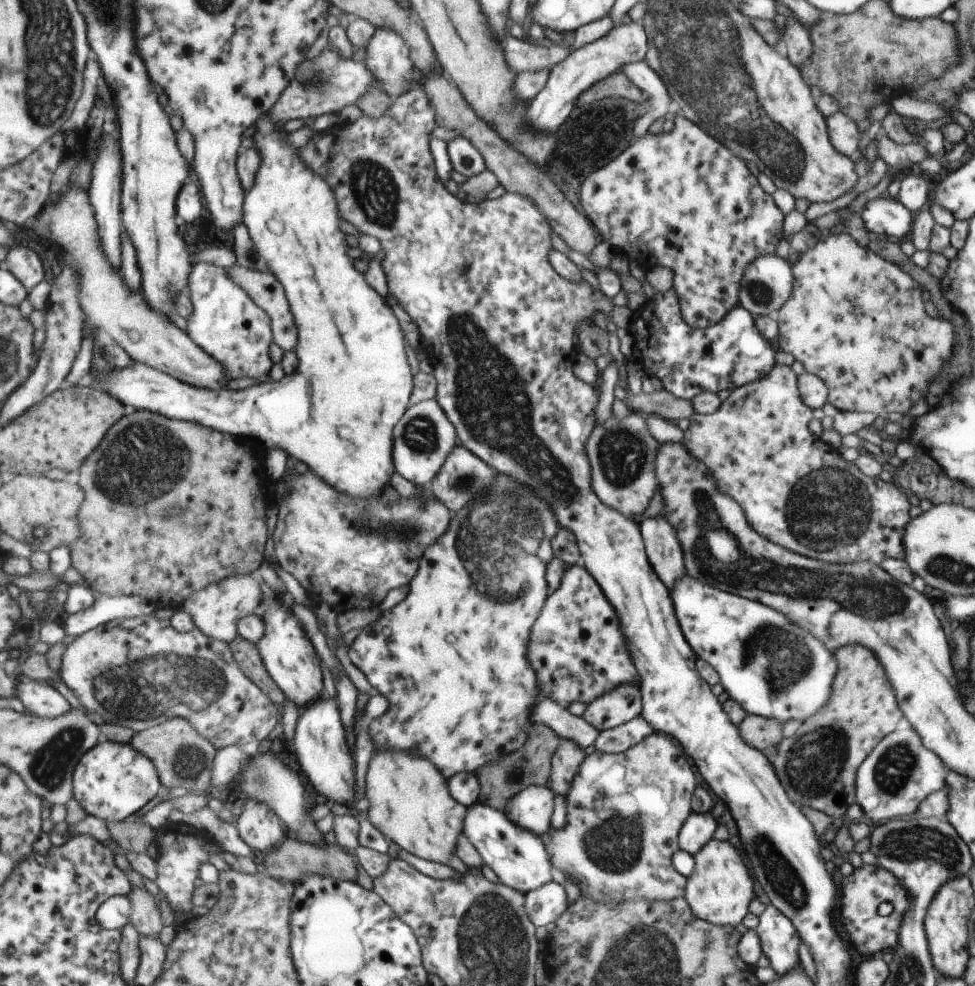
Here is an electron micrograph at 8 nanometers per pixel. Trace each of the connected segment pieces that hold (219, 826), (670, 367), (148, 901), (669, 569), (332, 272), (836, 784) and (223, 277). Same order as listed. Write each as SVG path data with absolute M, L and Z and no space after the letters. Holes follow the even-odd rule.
M209 808L202 809L195 814L184 814L173 810L169 814L172 824L181 824L191 829L207 832L225 853L235 854L237 857L251 857L251 848L244 844L234 822L221 819L219 813Z
M672 289L665 293L655 291L653 298L642 305L641 312L635 314L628 328L633 337L632 358L640 365L644 376L659 379L663 389L677 399L691 401L706 391L717 393L721 390L733 391L739 386L765 377L773 367L773 348L769 340L760 334L755 324L755 316L744 310L739 304L727 313L727 316L708 329L693 329L680 316L679 298Z
M135 887L129 898L133 906L130 924L134 925L142 936L158 938L165 924L156 897L144 887Z
M659 512L655 517L641 519L641 538L647 561L663 585L671 591L684 572L684 559L676 531Z
M269 114L263 116L255 125L252 138L255 141L252 148L255 148L260 152L262 159L260 170L256 175L256 182L252 189L247 192L244 203L244 223L247 226L248 233L251 236L254 248L259 257L262 257L267 265L270 267L272 274L281 282L284 287L288 302L292 314L294 315L294 322L298 329L298 344L295 349L299 358L299 369L296 373L286 375L274 382L267 380L266 382L256 384L253 387L244 390L227 390L227 388L221 391L213 391L209 388L201 389L188 383L180 382L179 379L174 378L165 371L159 371L155 367L148 366L144 363L135 362L134 365L128 365L124 368L115 367L101 378L91 378L91 370L85 384L105 389L109 395L112 395L118 402L124 404L124 406L132 406L135 410L159 412L159 414L165 414L169 418L180 419L183 421L192 421L200 423L202 426L210 427L211 429L220 431L221 433L231 434L241 440L249 441L250 439L256 439L257 441L267 445L269 449L279 448L287 452L288 455L293 456L295 461L302 461L313 470L320 478L323 478L328 484L331 484L336 490L339 490L345 495L351 495L352 497L378 497L384 486L389 485L388 481L390 475L394 472L392 466L391 455L391 440L392 429L399 421L399 418L403 415L403 412L407 409L407 400L411 400L409 394L411 388L415 388L414 384L411 384L411 374L409 374L409 364L407 364L407 354L405 354L405 342L401 338L401 332L399 332L399 326L397 326L397 320L395 316L391 314L391 310L385 306L385 302L379 298L379 294L373 291L367 285L367 282L363 279L362 274L357 272L351 264L351 260L347 258L347 244L345 244L345 232L341 230L341 214L339 214L339 202L335 198L336 190L332 184L316 173L311 167L308 166L304 158L300 155L301 148L295 148L287 142L287 136L289 133L283 130L284 123L277 122Z
M850 643L832 651L832 656L837 673L825 710L813 714L809 722L801 723L791 740L781 740L771 762L772 766L777 766L776 774L781 782L785 782L785 790L789 790L789 798L793 798L797 806L814 809L833 820L843 816L845 810L856 803L853 800L855 770L887 734L896 730L903 714L880 662L867 647ZM821 728L833 732L815 732Z
M198 263L189 285L194 316L187 321L187 333L193 341L224 364L228 378L261 378L268 374L274 365L270 354L274 333L269 314L230 278L227 268Z

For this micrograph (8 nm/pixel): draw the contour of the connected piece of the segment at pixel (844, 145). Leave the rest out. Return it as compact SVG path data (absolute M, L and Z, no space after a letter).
M837 110L827 119L828 138L841 155L855 157L860 134L857 126L843 112Z

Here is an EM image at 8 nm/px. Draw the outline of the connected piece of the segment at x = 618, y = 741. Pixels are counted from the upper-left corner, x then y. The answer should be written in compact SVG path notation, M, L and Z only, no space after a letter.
M636 717L611 729L599 731L595 738L595 751L599 753L621 753L654 733L643 718Z

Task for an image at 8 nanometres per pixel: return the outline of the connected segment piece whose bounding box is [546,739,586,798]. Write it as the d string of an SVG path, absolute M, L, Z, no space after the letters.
M561 740L550 761L550 774L547 787L554 795L565 797L570 783L577 775L579 766L585 758L584 750L569 740Z

